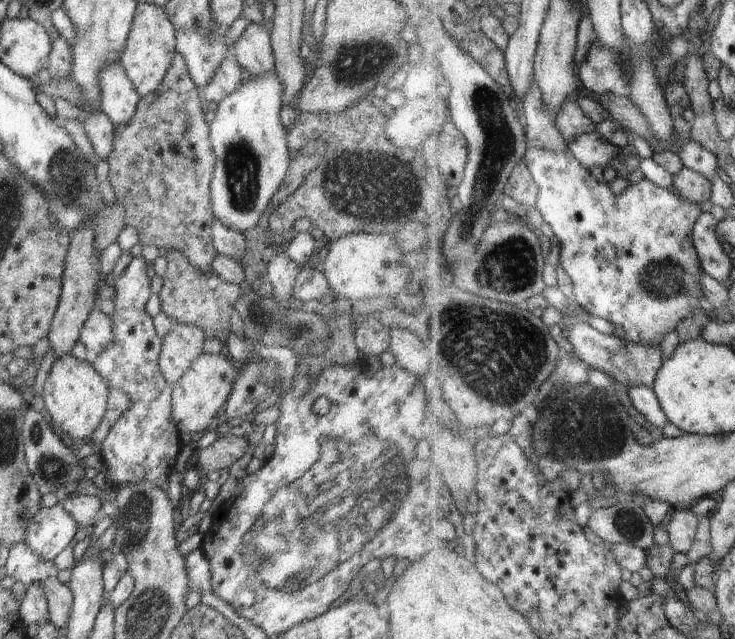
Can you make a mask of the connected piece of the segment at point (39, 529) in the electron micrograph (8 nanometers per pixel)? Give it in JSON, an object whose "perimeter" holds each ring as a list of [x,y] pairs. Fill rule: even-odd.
{"perimeter":[[[60,506],[42,507],[26,526],[28,548],[44,561],[53,561],[78,536],[77,522]]]}

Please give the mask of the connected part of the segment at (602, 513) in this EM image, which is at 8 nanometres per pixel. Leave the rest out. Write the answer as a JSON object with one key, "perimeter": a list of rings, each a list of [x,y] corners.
{"perimeter":[[[634,500],[594,510],[588,525],[610,544],[631,544],[647,551],[656,545],[656,526],[645,507],[638,506]]]}

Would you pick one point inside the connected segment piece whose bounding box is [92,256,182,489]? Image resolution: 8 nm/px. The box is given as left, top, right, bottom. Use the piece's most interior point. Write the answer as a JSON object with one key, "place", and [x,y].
{"place":[144,444]}

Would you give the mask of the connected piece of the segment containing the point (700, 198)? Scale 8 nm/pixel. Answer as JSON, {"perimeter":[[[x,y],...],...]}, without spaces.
{"perimeter":[[[684,167],[680,174],[674,177],[674,187],[686,200],[702,204],[706,200],[713,200],[714,182],[711,178],[700,174],[697,170]]]}

